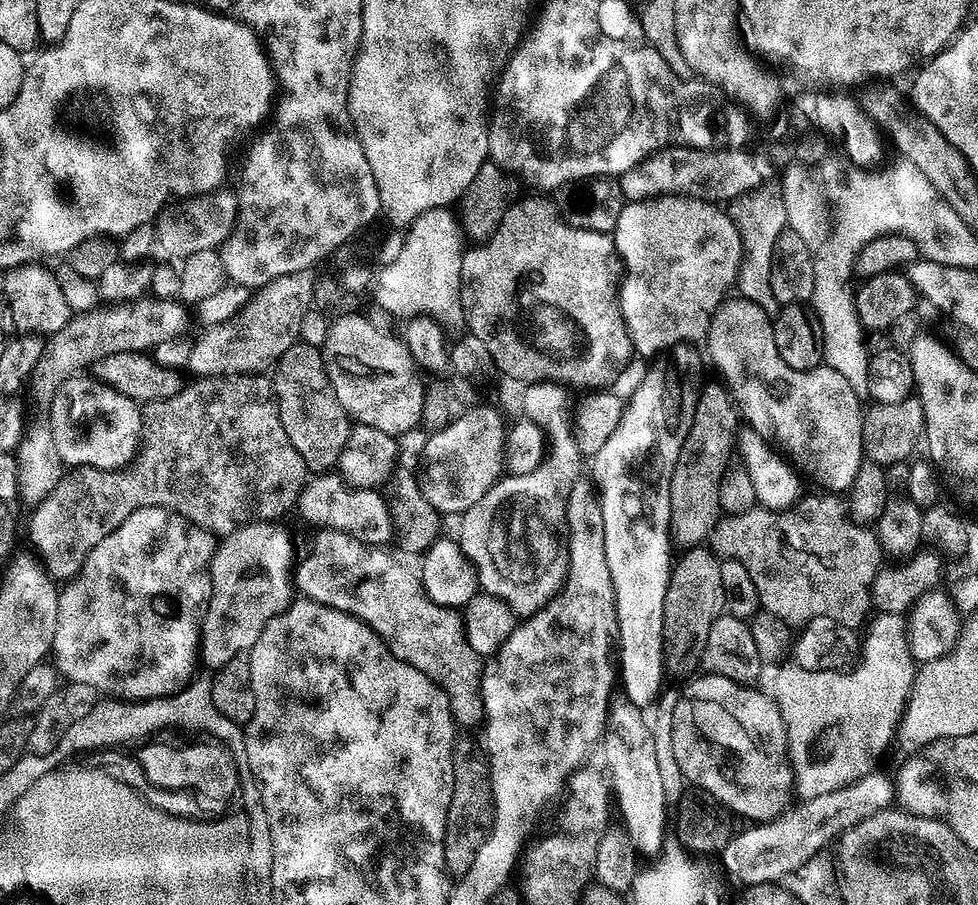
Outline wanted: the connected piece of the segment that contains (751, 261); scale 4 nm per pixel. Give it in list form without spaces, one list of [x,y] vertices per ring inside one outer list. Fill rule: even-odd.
[[[760,190],[729,201],[726,211],[738,230],[742,242],[742,256],[739,273],[736,276],[737,293],[745,300],[752,301],[769,316],[779,311],[780,305],[770,288],[770,264],[775,243],[787,229],[787,214],[779,191]]]

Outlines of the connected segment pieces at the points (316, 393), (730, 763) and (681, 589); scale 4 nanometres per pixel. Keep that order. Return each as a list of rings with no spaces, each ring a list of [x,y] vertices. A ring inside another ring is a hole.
[[[303,342],[291,345],[274,360],[276,369],[270,372],[272,394],[276,401],[276,409],[280,415],[280,426],[297,457],[309,468],[312,474],[324,474],[337,467],[340,452],[346,446],[350,431],[350,417],[338,398],[332,393],[328,375],[324,369],[324,357],[321,349]]]
[[[699,675],[681,690],[672,708],[672,756],[681,774],[701,788],[696,790],[709,792],[717,805],[725,804],[748,822],[774,819],[789,807],[792,768],[794,772],[793,761],[788,761],[788,730],[778,706],[759,687]]]
[[[711,547],[688,548],[675,557],[670,582],[666,590],[662,626],[664,627],[664,651],[669,657],[680,656],[692,648],[696,632],[703,634],[710,630],[713,620],[722,612],[721,595],[713,593],[713,588],[722,591],[720,560]]]

